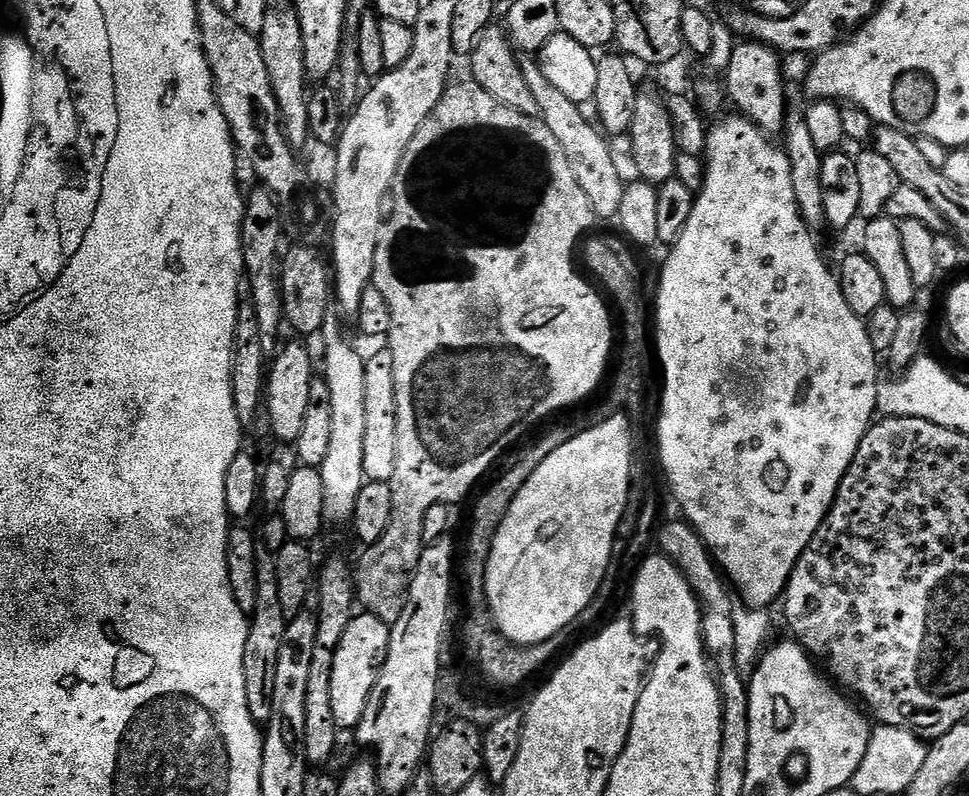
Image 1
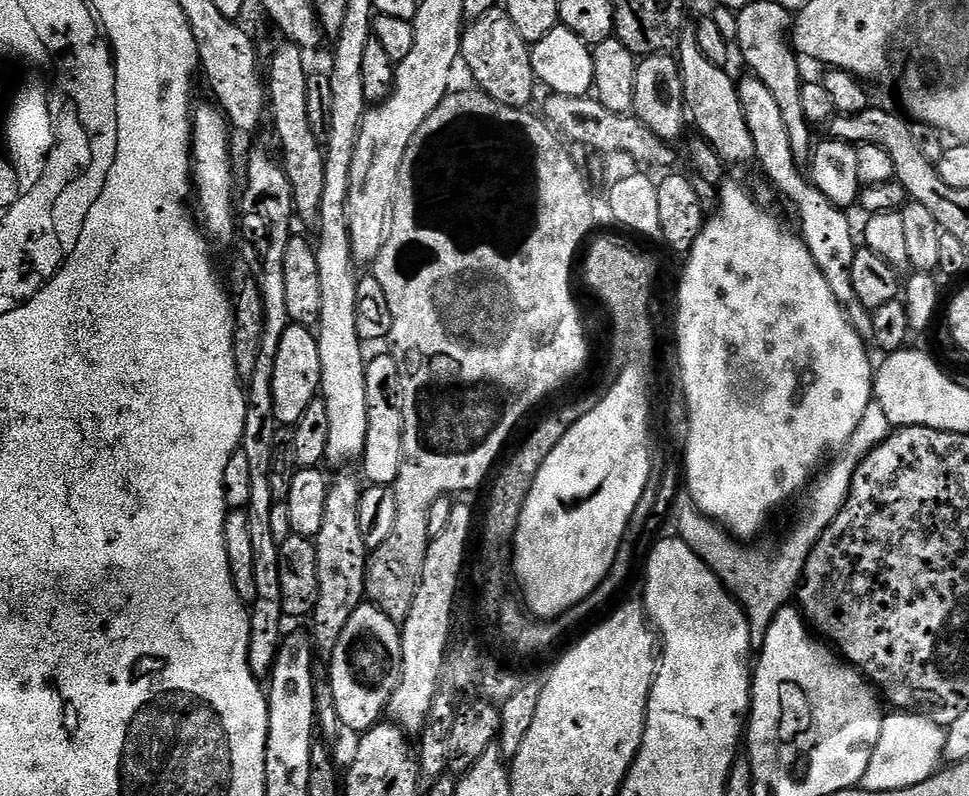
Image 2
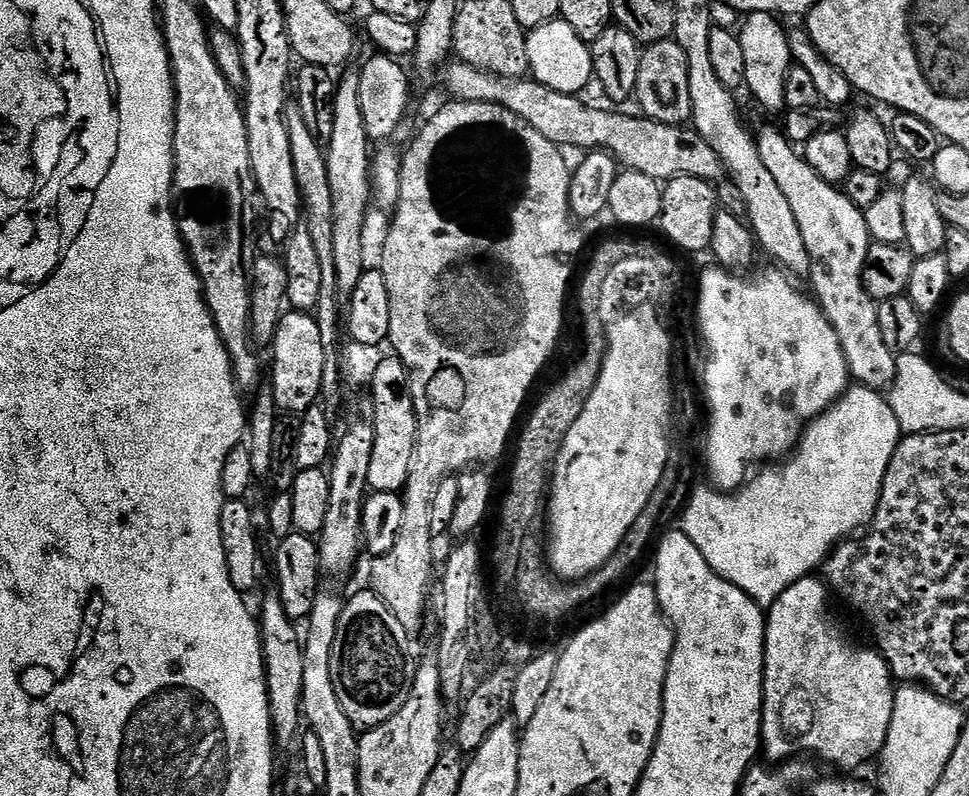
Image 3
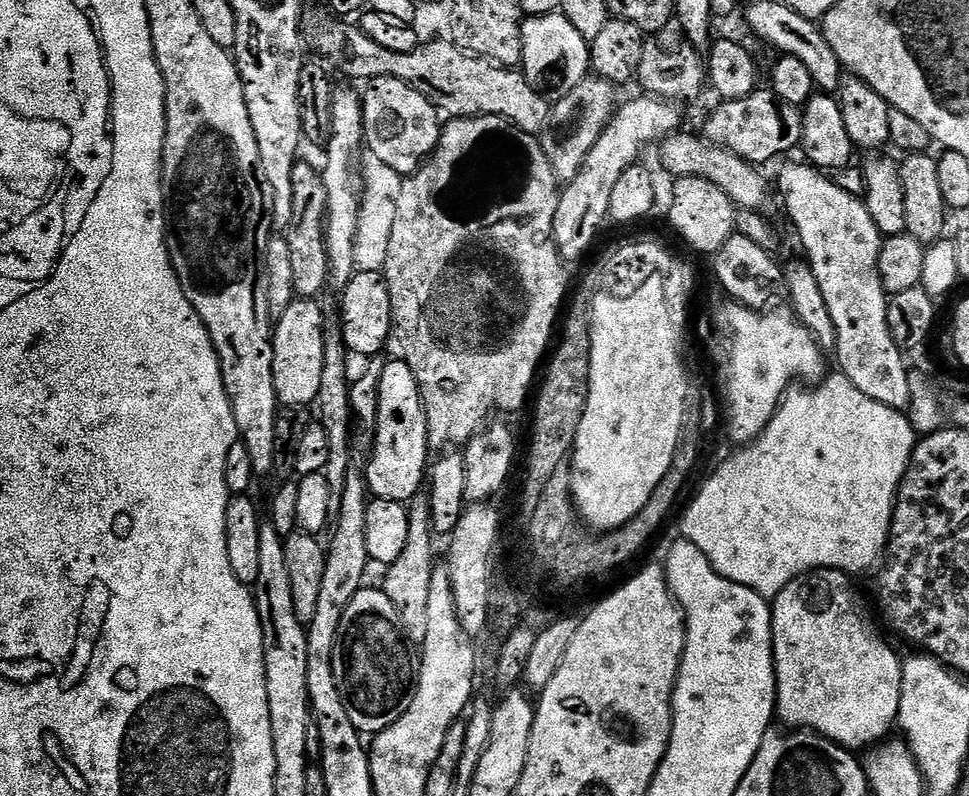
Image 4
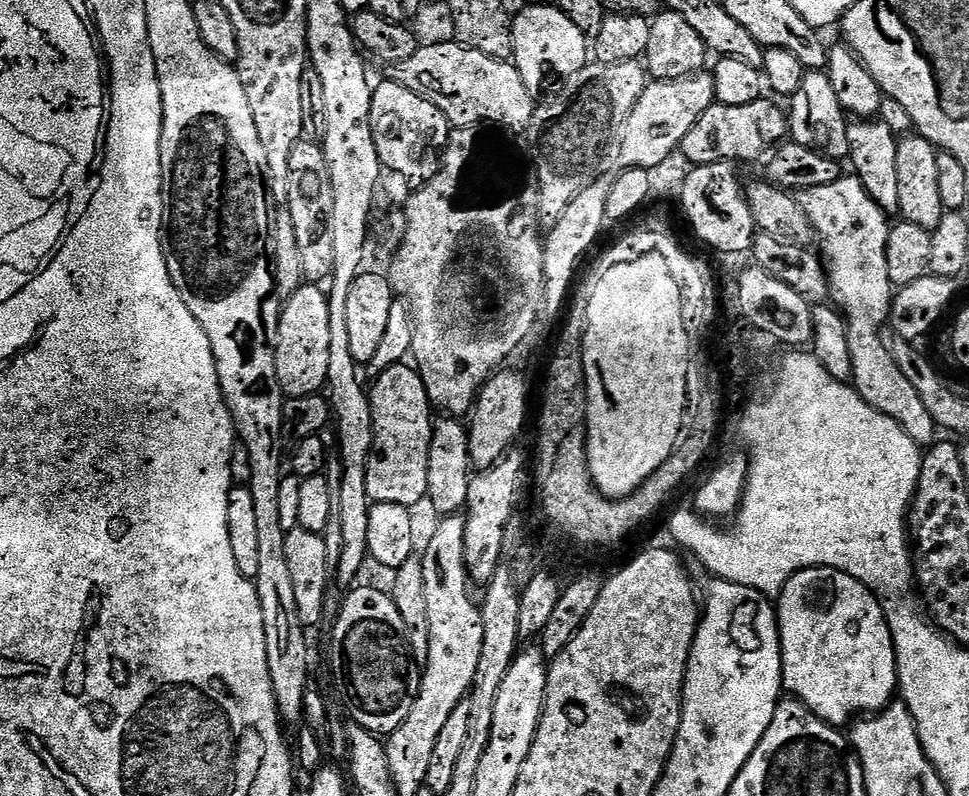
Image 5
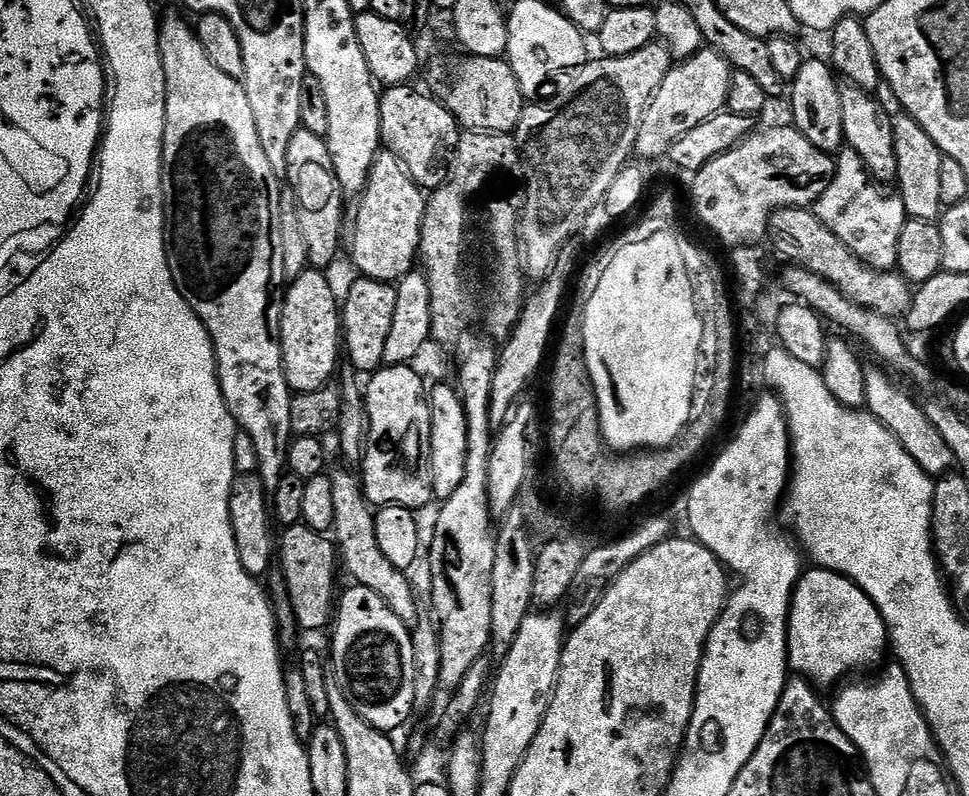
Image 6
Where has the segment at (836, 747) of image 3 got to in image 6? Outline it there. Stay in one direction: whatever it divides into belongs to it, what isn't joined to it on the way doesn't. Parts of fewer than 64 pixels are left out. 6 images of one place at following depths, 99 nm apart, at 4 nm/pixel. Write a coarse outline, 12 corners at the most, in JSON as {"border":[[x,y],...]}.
{"border":[[812,566],[788,609],[788,667],[839,685],[885,663],[863,588]]}

